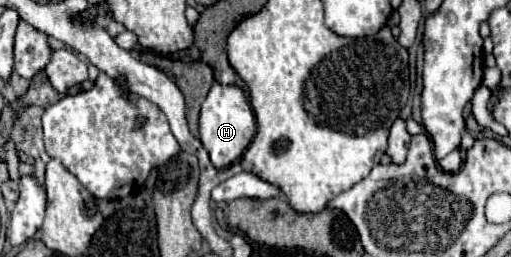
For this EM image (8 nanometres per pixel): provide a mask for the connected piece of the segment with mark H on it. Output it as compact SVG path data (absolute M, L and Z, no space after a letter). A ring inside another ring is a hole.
M215 82L201 106L201 118L199 118L201 142L203 142L205 150L209 152L213 166L225 168L225 166L231 166L233 162L237 162L243 156L249 142L253 140L255 130L257 130L255 116L253 116L253 110L251 110L243 90L237 86L223 86L223 84Z

